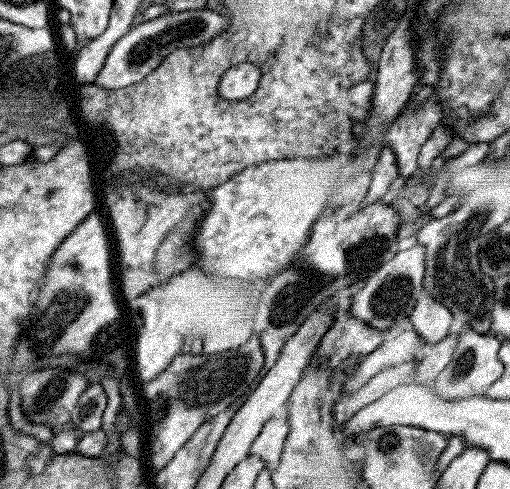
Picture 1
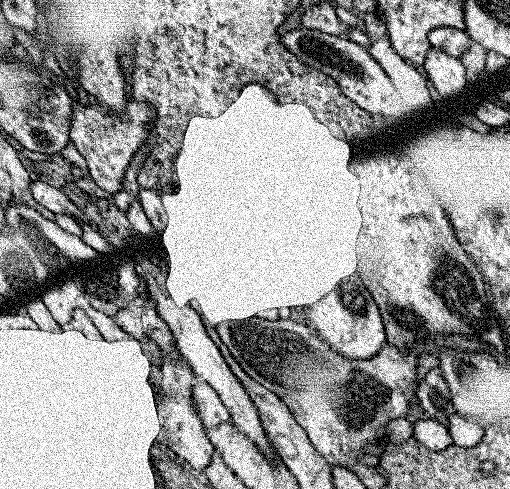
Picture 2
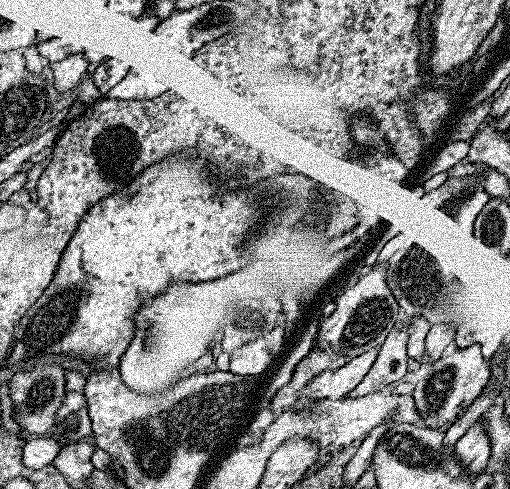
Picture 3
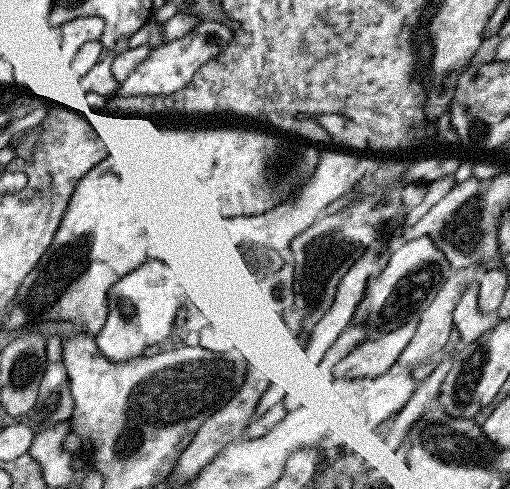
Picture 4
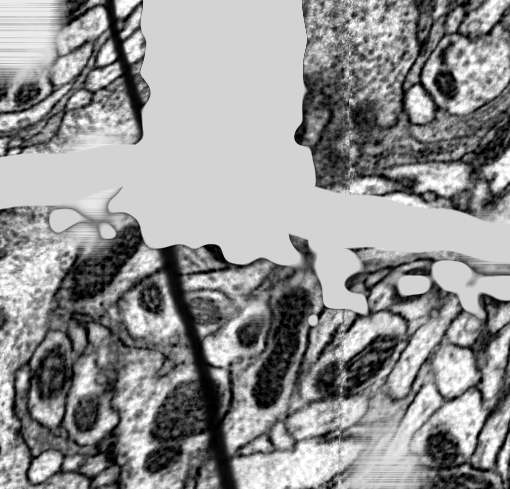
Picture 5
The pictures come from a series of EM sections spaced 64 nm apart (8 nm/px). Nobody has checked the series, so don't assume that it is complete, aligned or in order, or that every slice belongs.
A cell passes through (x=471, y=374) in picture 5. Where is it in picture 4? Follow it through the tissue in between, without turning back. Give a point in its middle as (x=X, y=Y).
(x=466, y=316)

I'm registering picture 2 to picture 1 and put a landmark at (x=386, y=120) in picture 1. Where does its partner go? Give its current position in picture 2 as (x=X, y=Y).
(x=122, y=136)

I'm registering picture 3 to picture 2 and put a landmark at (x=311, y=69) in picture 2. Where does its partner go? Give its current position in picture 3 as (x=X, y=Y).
(x=225, y=39)

